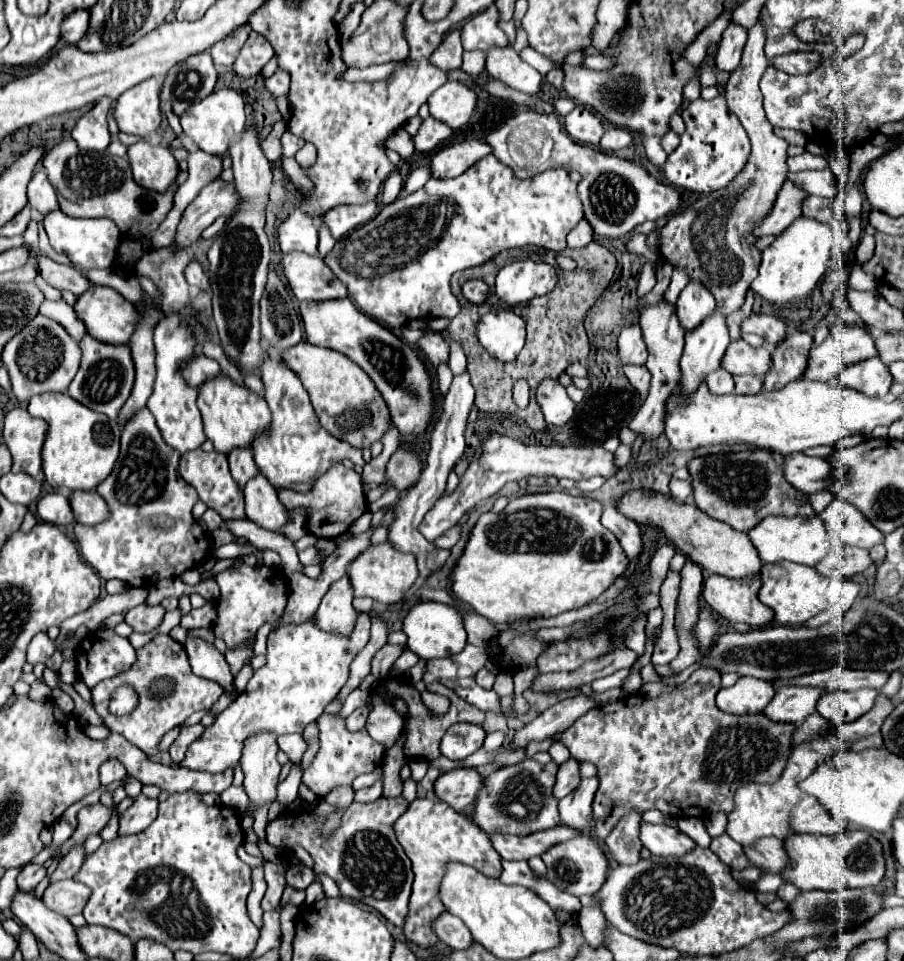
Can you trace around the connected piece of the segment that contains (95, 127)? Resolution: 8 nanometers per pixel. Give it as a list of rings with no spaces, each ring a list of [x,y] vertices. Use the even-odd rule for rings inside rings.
[[[100,99],[74,127],[72,137],[78,141],[78,147],[84,151],[104,151],[110,145],[110,131],[108,131],[108,109],[112,99]]]

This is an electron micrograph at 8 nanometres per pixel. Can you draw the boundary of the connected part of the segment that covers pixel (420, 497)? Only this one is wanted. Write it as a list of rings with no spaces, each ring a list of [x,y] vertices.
[[[466,371],[466,373],[454,377],[448,393],[444,397],[442,413],[440,413],[440,417],[438,417],[438,421],[436,421],[436,425],[432,429],[430,453],[428,453],[426,467],[424,467],[424,473],[422,473],[420,481],[412,489],[408,489],[406,495],[402,495],[398,499],[398,503],[394,505],[394,521],[392,521],[392,525],[388,525],[388,541],[392,541],[392,545],[398,551],[416,555],[416,559],[418,559],[418,571],[420,571],[420,577],[422,579],[426,579],[430,573],[434,573],[448,559],[448,555],[450,555],[450,551],[438,549],[430,541],[426,541],[418,533],[418,525],[424,519],[426,511],[442,497],[444,487],[446,487],[448,473],[452,471],[452,467],[456,465],[456,461],[462,457],[462,453],[466,449],[464,429],[466,429],[466,419],[468,419],[468,413],[470,413],[472,405],[474,405],[474,387],[472,387],[470,375]]]

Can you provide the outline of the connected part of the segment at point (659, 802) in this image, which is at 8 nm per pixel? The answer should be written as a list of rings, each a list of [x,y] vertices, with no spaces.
[[[700,667],[690,675],[686,683],[676,693],[666,693],[656,699],[644,697],[640,693],[628,695],[618,703],[590,709],[580,717],[570,729],[556,735],[570,749],[570,753],[580,761],[590,761],[598,767],[600,787],[594,797],[594,835],[604,839],[616,821],[624,817],[630,809],[648,811],[658,809],[672,817],[708,815],[708,813],[730,813],[734,809],[734,793],[748,781],[772,783],[780,777],[788,755],[792,751],[792,723],[772,723],[766,715],[746,715],[734,717],[722,713],[716,707],[715,697],[721,689],[721,675],[714,669]]]

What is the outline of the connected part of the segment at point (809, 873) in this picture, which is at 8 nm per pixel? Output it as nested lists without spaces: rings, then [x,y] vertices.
[[[844,831],[840,835],[790,835],[784,841],[790,855],[788,867],[782,877],[800,887],[802,891],[822,889],[838,891],[846,887],[876,887],[886,873],[884,849],[878,839],[868,831]]]

